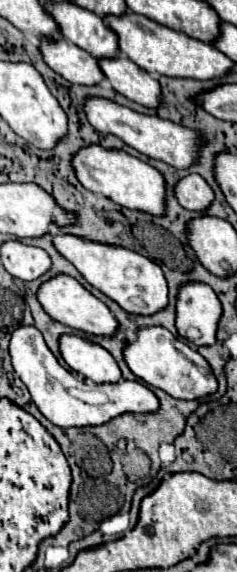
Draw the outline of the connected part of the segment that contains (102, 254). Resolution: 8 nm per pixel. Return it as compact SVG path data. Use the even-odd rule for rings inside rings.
M53 229L51 233L53 247L71 261L77 271L91 283L95 289L105 293L109 299L119 303L127 313L135 315L151 315L155 311L165 309L167 305L167 281L163 277L163 271L157 263L149 261L147 257L125 249L121 245L109 245L109 243L97 243L89 241L79 235L63 233L61 229Z

